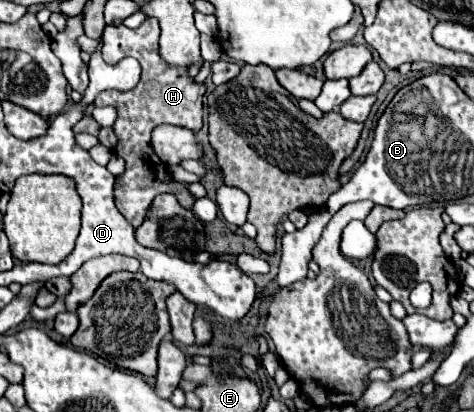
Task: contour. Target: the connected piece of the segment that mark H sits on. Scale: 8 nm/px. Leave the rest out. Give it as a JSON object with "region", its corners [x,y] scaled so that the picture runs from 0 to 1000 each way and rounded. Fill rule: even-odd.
{"region":[[[312,41],[287,73],[266,68],[262,58],[245,63],[224,63],[215,83],[215,141],[224,155],[249,155],[266,136],[283,136],[295,160],[300,160],[300,184],[287,209],[274,223],[249,223],[249,218],[219,218],[203,233],[203,257],[241,257],[249,267],[249,286],[241,296],[241,325],[249,335],[241,354],[241,374],[262,383],[266,413],[245,427],[241,442],[241,490],[245,505],[266,524],[266,534],[291,553],[312,510],[321,485],[333,471],[359,466],[376,481],[376,490],[392,505],[405,510],[414,481],[397,466],[392,447],[380,447],[363,432],[354,417],[350,398],[329,379],[321,350],[316,350],[316,325],[333,301],[363,301],[363,306],[384,306],[405,320],[426,311],[426,238],[435,223],[430,199],[414,199],[409,189],[397,184],[397,165],[380,160],[359,160],[342,146],[335,121],[338,66],[335,53],[325,41]]]}

